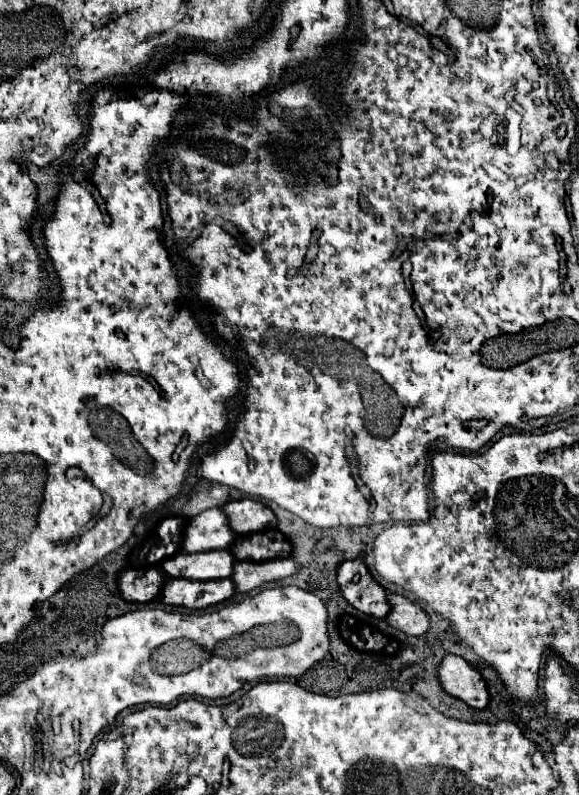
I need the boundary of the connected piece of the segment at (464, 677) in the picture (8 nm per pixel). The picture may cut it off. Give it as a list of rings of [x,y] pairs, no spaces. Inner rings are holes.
[[[445,655],[439,665],[437,677],[443,691],[447,691],[451,697],[465,701],[473,709],[487,707],[489,703],[487,685],[479,671],[473,669],[463,657]]]

